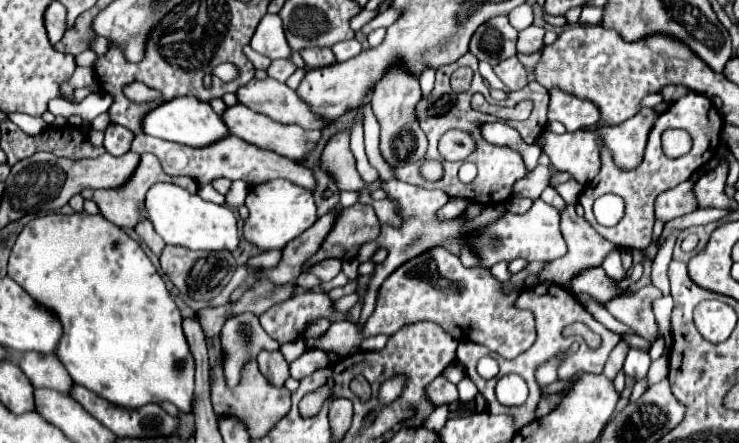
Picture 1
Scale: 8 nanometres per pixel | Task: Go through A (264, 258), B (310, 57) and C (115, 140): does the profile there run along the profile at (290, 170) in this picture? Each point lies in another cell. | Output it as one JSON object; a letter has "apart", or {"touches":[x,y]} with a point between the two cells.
{"A":"apart","B":"apart","C":{"touches":[132,142]}}

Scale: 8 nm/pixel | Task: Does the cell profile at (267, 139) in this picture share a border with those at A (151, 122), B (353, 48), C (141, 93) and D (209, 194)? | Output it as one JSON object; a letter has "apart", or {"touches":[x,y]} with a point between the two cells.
{"A":{"touches":[224,124]},"B":"apart","C":"apart","D":"apart"}

